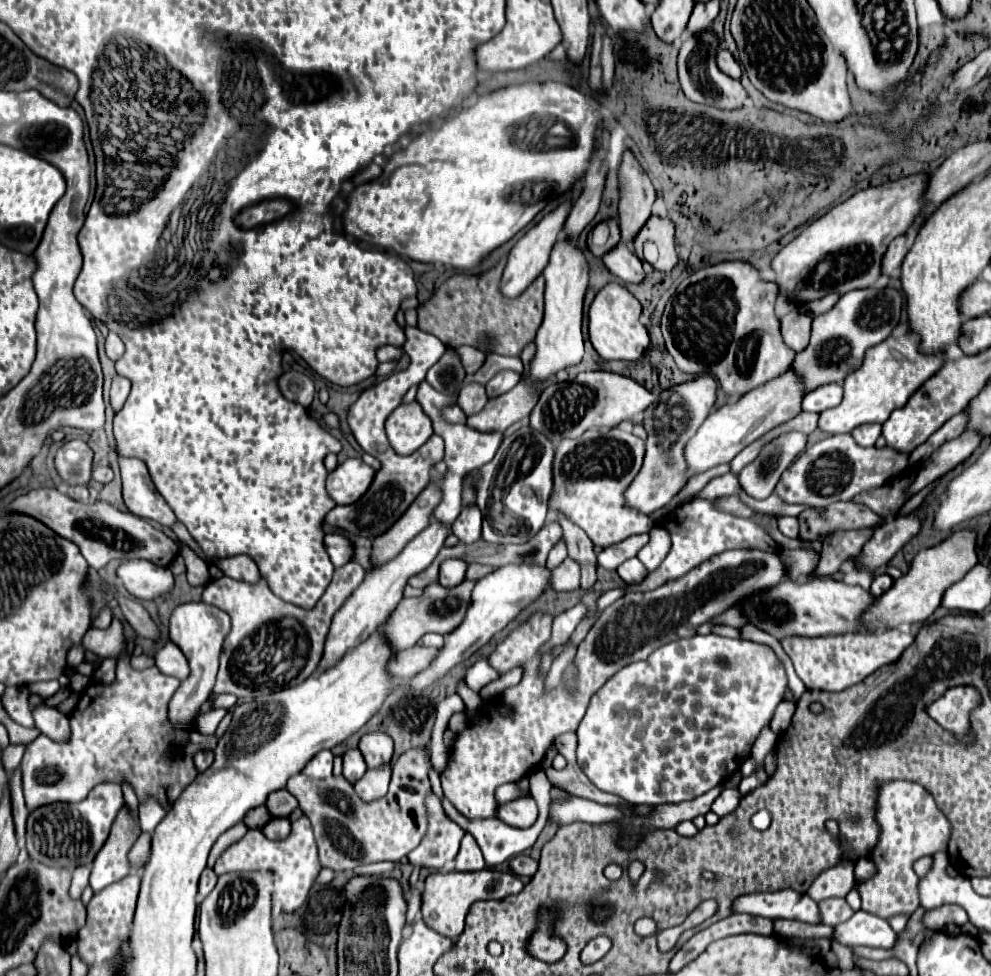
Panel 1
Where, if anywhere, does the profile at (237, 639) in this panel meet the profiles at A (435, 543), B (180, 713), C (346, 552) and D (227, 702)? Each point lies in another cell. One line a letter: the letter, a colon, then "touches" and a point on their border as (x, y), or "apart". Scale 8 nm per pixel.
A: touches (334, 615)
B: touches (224, 639)
C: touches (343, 565)
D: touches (218, 693)

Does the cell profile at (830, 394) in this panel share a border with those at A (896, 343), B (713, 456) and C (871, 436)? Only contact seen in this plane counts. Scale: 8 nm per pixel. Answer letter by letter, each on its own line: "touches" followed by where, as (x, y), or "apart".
A: touches (839, 404)
B: touches (802, 401)
C: apart

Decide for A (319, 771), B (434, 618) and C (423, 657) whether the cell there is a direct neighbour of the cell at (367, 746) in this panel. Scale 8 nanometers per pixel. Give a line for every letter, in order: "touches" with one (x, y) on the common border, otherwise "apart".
A: apart
B: apart
C: apart

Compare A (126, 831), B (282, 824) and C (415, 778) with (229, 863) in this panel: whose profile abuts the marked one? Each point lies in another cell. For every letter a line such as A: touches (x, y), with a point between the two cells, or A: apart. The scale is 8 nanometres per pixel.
A: apart
B: touches (276, 839)
C: touches (314, 839)

